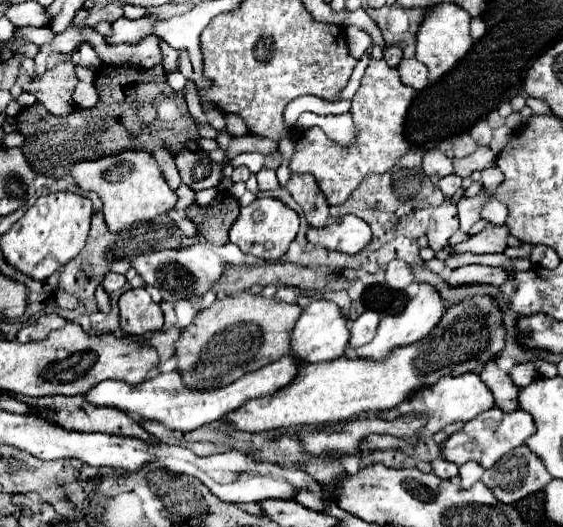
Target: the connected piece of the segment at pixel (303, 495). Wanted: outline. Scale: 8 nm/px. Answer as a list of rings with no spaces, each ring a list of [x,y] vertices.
[[[301,491],[301,493],[297,495],[297,503],[301,503],[301,505],[307,507],[307,509],[313,509],[313,511],[319,511],[319,509],[321,509],[321,501],[319,501],[315,495],[307,493],[307,491]]]

